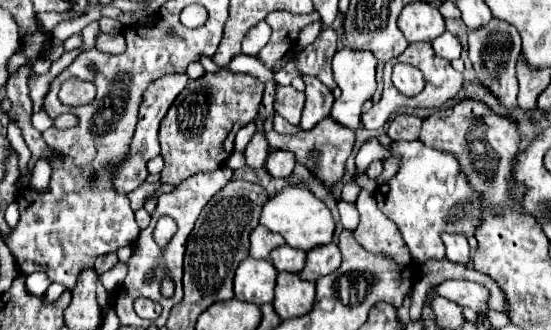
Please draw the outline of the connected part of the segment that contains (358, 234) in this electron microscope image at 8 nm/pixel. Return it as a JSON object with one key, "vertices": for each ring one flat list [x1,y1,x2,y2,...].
{"vertices":[[360,192,356,208,360,212,360,224,354,230,356,242,364,250,372,254,384,254,396,264,410,264,412,258,400,230,376,208,372,192]]}

